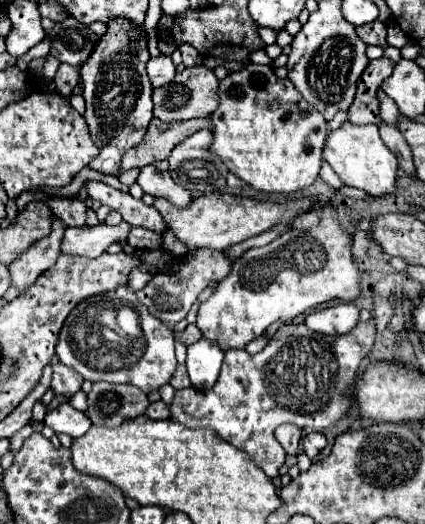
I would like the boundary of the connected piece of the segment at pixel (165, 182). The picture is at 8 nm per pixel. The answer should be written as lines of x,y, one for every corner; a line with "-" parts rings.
142,167
140,175
138,175
138,183
142,187
144,193
152,195
152,197
160,197
166,199
168,203
184,209
188,207
188,203
192,203
192,191
186,191
182,187
178,187
168,171
158,171
156,167

